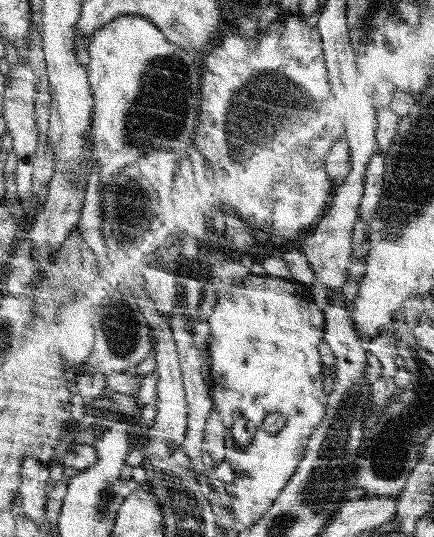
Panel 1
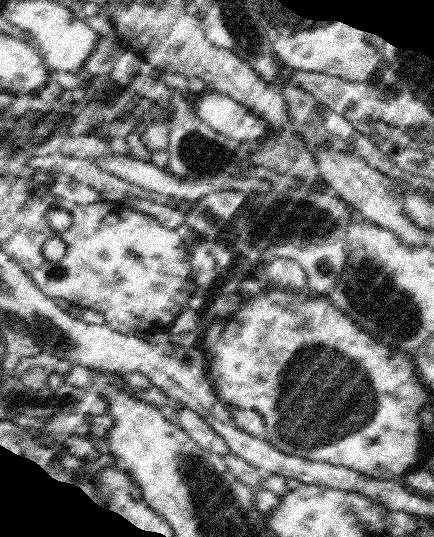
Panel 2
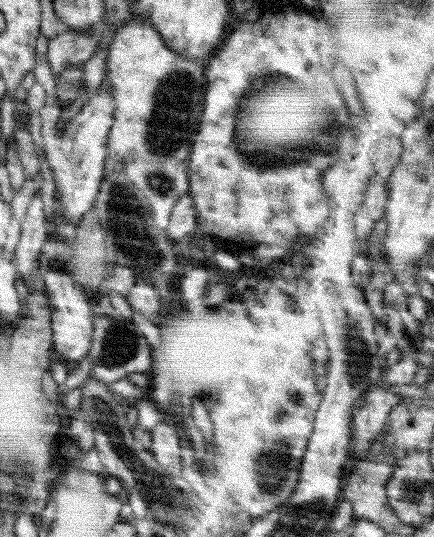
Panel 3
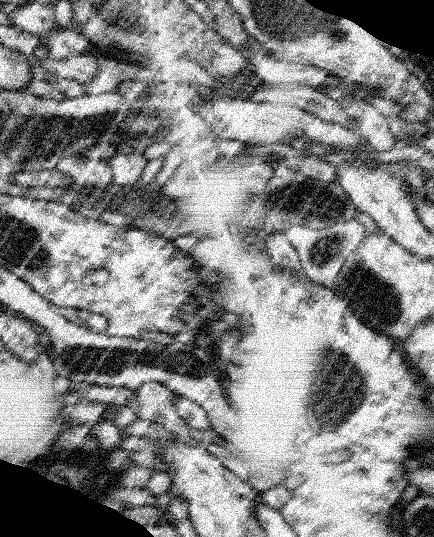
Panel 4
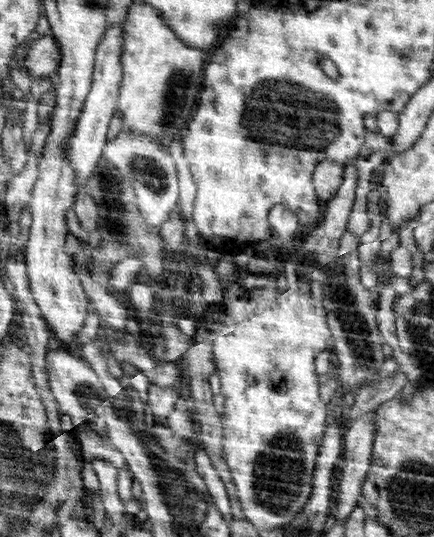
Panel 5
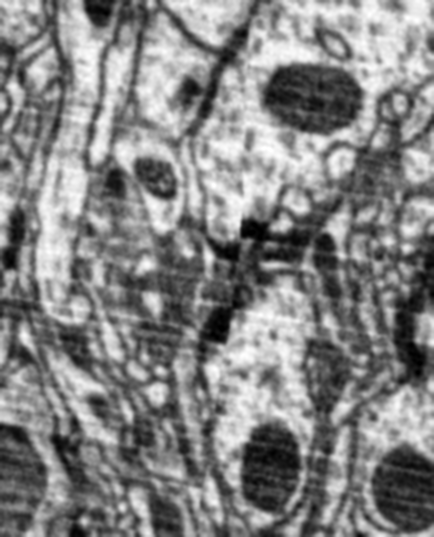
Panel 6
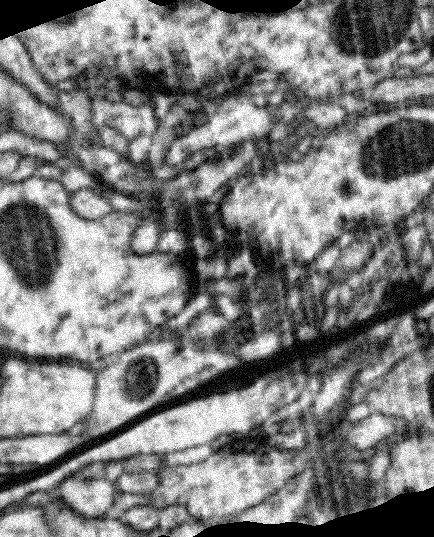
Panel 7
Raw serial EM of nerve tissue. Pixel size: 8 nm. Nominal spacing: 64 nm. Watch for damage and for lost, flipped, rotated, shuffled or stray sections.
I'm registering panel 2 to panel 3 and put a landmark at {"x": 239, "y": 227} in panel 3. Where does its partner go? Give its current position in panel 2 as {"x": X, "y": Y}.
{"x": 250, "y": 316}

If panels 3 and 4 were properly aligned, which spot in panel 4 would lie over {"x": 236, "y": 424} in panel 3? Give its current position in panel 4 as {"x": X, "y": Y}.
{"x": 86, "y": 241}

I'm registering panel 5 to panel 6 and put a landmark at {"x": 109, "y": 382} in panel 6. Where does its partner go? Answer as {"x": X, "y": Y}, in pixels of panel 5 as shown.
{"x": 100, "y": 376}

